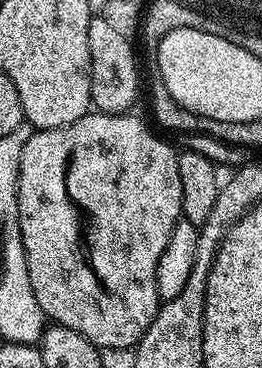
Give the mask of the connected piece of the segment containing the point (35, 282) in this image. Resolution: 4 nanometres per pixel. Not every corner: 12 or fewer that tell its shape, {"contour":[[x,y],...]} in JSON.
{"contour":[[135,113],[35,129],[29,284],[123,351],[159,312],[176,148]]}

